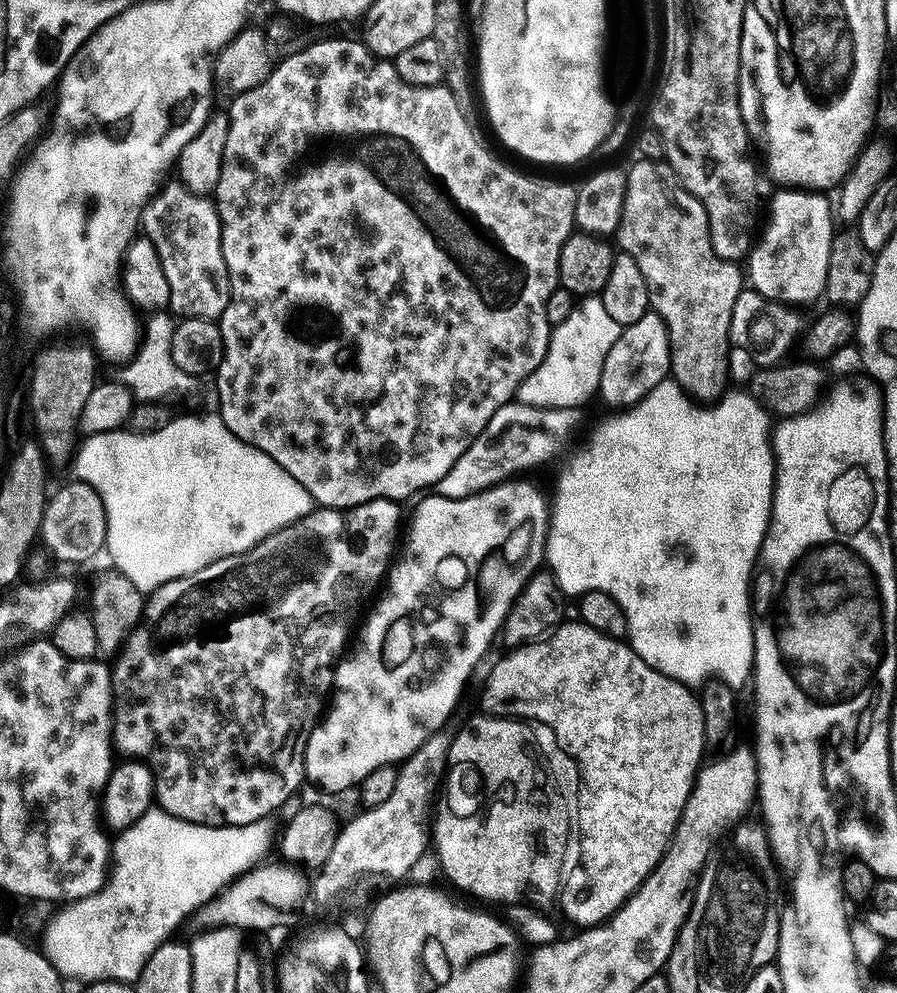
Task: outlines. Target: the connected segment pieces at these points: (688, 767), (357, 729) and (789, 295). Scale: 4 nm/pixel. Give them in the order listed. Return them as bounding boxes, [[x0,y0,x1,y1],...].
[[482,622,706,926],[304,478,546,792],[746,190,834,306]]

